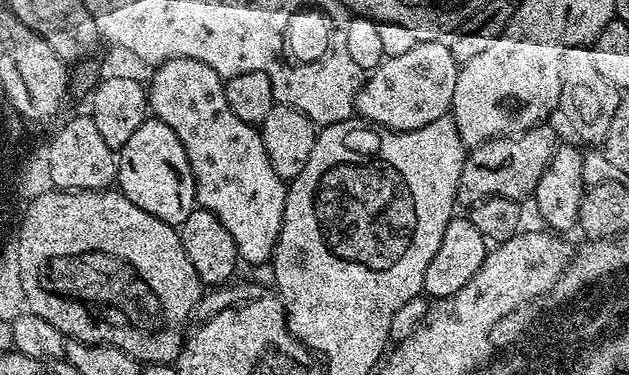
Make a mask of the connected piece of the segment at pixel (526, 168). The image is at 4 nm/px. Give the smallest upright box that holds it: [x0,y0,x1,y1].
[456,125,557,205]

